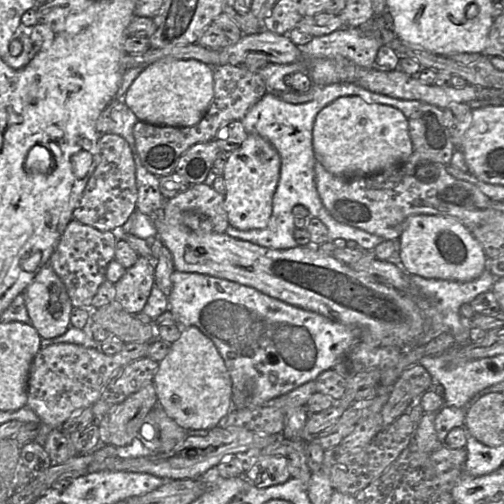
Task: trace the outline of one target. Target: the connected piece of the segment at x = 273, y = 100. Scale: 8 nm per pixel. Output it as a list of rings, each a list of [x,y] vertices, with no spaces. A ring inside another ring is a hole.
[[[353,83],[327,85],[312,100],[300,104],[285,102],[279,98],[277,93],[267,92],[251,107],[241,122],[248,134],[255,134],[267,140],[280,156],[280,176],[273,195],[272,215],[268,225],[263,229],[242,231],[229,225],[226,229],[226,234],[236,239],[249,241],[256,245],[275,250],[294,248],[298,244],[293,238],[293,231],[296,227],[294,225],[292,209],[296,205],[302,205],[308,209],[310,216],[319,219],[326,226],[330,241],[337,238],[342,238],[346,241],[354,240],[364,250],[373,250],[378,244],[384,241],[383,238],[377,235],[336,221],[322,204],[316,189],[314,173],[316,158],[312,145],[313,124],[319,111],[337,98],[343,96],[358,96],[368,103],[392,106],[400,110],[407,119],[422,104],[417,100],[404,100],[374,93]]]

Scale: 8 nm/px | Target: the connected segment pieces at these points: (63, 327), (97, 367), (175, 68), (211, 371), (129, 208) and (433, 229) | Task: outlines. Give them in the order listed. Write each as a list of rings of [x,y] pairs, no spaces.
[[[48,262],[23,294],[32,326],[41,338],[55,338],[67,331],[73,305],[65,285]]]
[[[57,343],[42,347],[30,367],[27,405],[52,429],[61,429],[73,415],[91,407],[108,383],[127,364],[146,357],[150,343],[125,343],[116,354],[106,355],[99,348]]]
[[[162,59],[141,71],[123,101],[138,120],[154,125],[191,127],[201,121],[213,98],[213,67],[194,59]]]
[[[195,326],[182,327],[179,338],[159,362],[153,383],[157,405],[186,430],[210,430],[220,425],[231,411],[229,371],[213,341]]]
[[[101,134],[99,140],[100,162],[90,177],[73,218],[101,231],[122,227],[137,210],[136,165],[128,142],[120,135]]]
[[[413,215],[406,219],[399,236],[399,255],[409,275],[428,279],[469,282],[485,270],[487,257],[480,243],[457,219],[440,215]]]

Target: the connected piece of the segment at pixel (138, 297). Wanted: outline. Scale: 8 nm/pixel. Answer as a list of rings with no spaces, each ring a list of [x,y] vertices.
[[[139,256],[136,263],[126,269],[115,283],[115,299],[130,314],[141,312],[155,285],[153,259]]]

